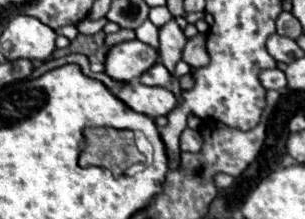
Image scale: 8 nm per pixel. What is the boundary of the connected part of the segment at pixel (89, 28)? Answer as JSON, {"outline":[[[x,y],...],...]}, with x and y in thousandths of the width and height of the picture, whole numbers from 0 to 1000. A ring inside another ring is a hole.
{"outline":[[[338,78],[318,96],[298,96],[292,87],[269,91],[259,100],[249,123],[256,146],[272,160],[305,160],[331,137],[338,137],[341,119],[351,110],[354,91]]]}

